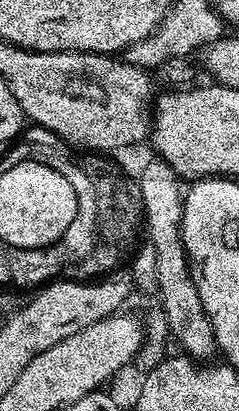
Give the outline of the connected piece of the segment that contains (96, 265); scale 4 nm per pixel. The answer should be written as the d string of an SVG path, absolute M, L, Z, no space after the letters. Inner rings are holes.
M84 155L80 157L79 165L85 169L91 186L94 187L95 202L97 204L97 244L90 255L82 259L78 266L79 276L84 279L96 279L101 275L108 275L112 269L128 252L133 252L132 244L136 236L141 236L144 220L144 200L140 190L140 182L135 176L127 177L108 155Z

